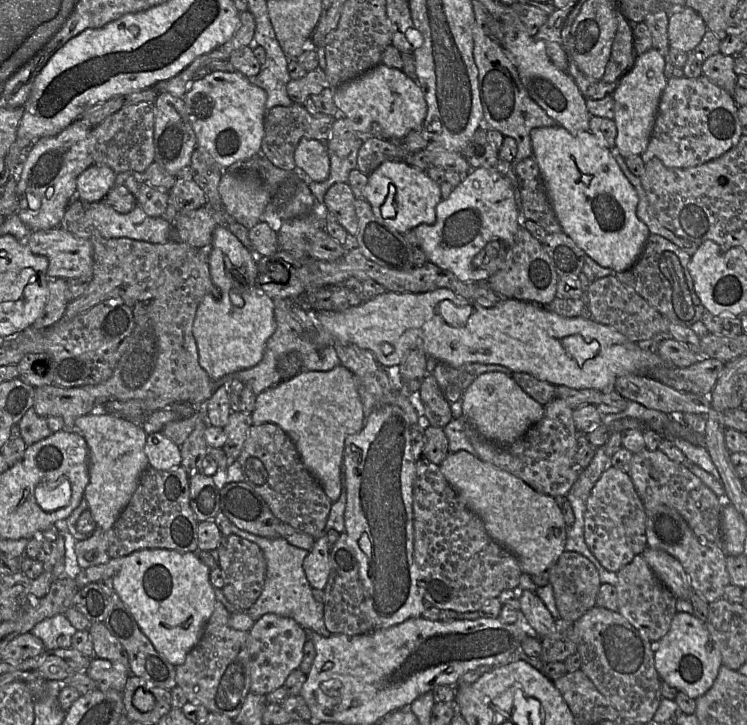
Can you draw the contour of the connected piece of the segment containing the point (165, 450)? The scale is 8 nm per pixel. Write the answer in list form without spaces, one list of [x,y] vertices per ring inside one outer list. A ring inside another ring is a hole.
[[[161,432],[147,435],[145,447],[149,465],[157,470],[171,470],[181,466],[180,446]]]

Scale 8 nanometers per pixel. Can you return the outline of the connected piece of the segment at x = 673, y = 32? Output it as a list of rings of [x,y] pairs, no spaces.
[[[689,7],[669,8],[669,47],[692,52],[708,30],[702,17]]]

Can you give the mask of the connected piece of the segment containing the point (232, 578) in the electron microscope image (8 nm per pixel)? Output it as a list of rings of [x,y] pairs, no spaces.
[[[235,534],[222,535],[217,564],[224,573],[224,586],[221,588],[226,599],[238,610],[247,611],[257,601],[266,577],[266,560],[260,547]]]

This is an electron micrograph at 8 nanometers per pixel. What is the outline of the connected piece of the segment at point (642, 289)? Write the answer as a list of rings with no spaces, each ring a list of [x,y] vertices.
[[[651,233],[632,267],[615,272],[615,277],[632,287],[669,321],[691,326],[701,320],[706,308],[697,295],[689,271],[691,256],[661,235]]]

